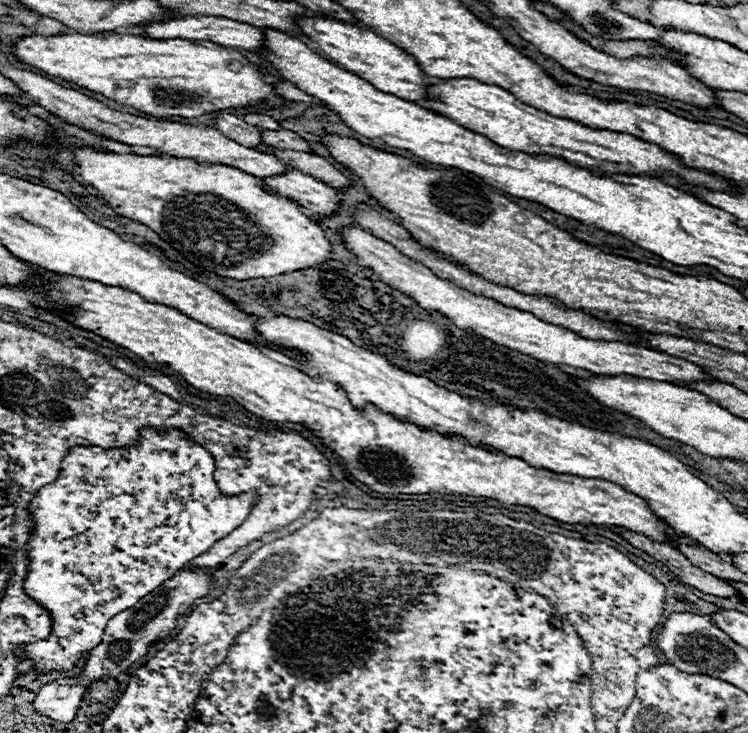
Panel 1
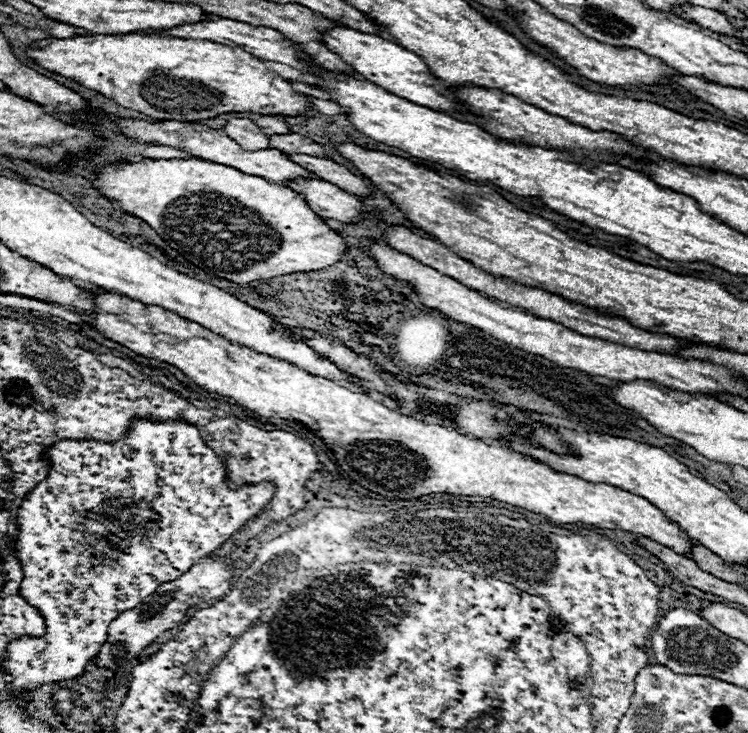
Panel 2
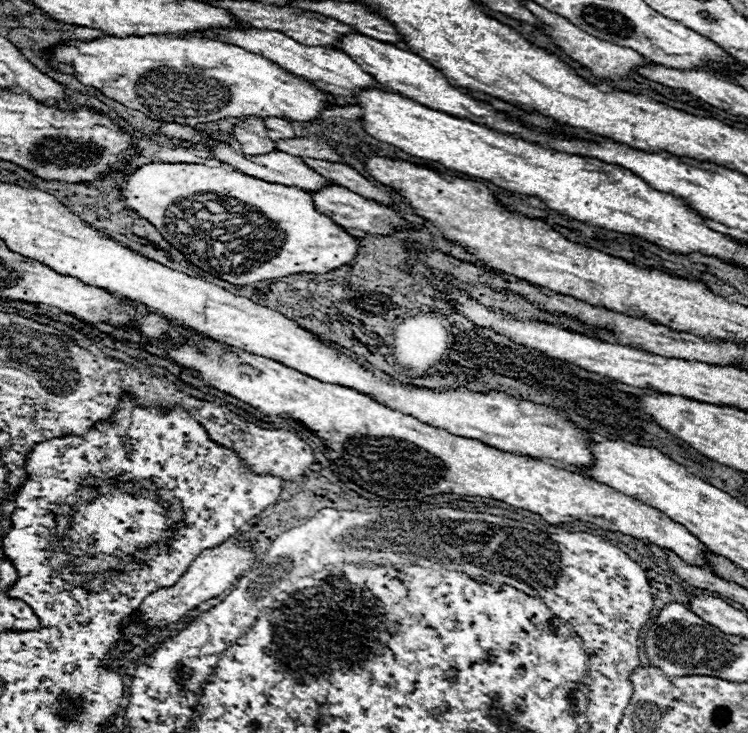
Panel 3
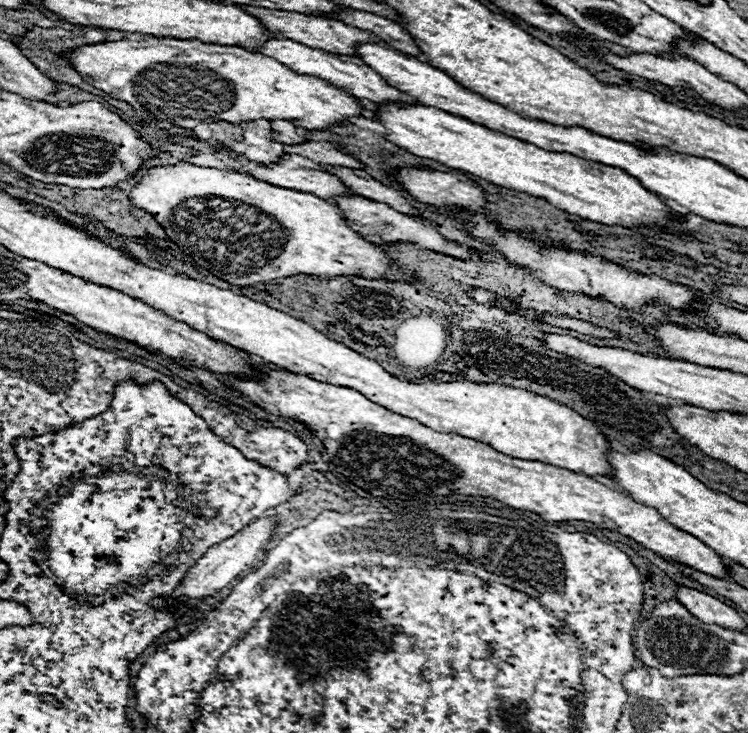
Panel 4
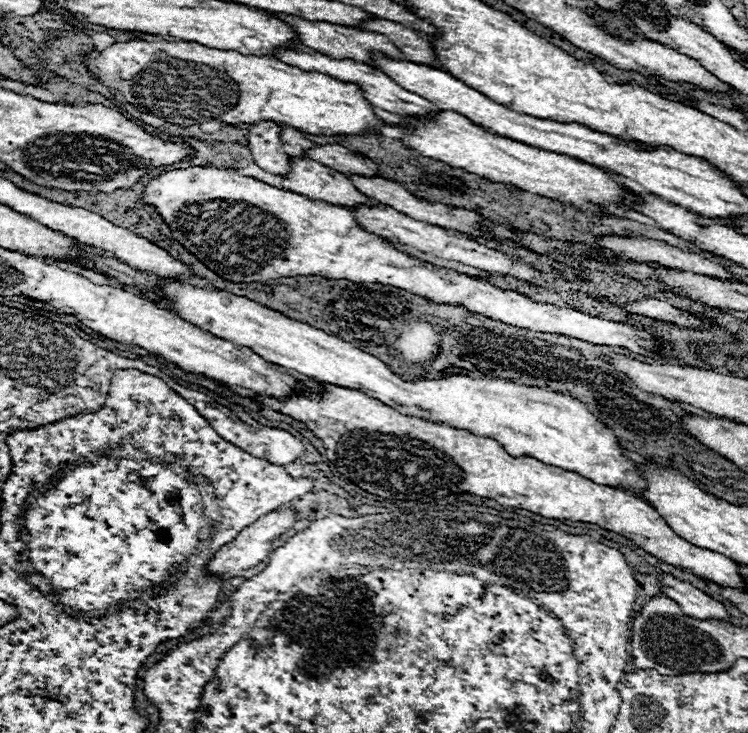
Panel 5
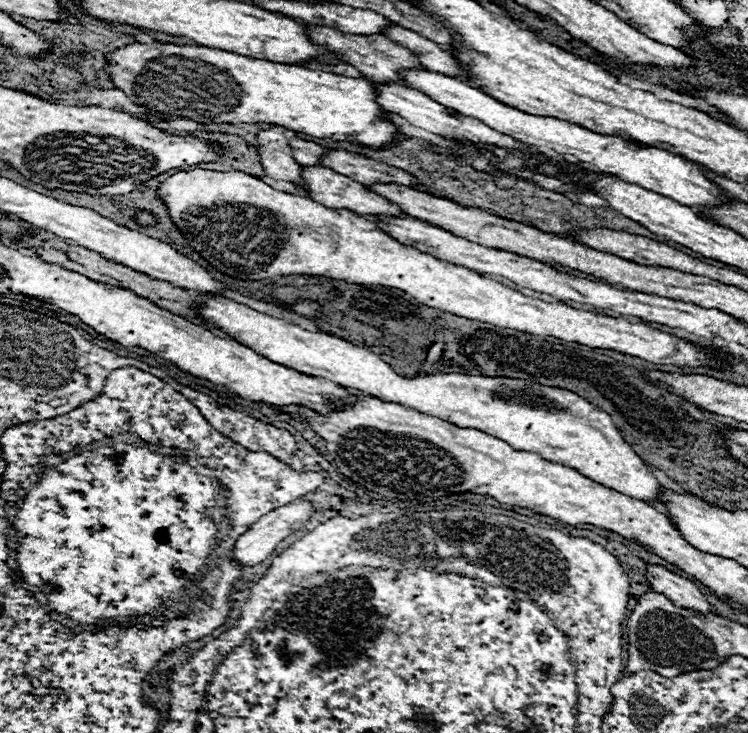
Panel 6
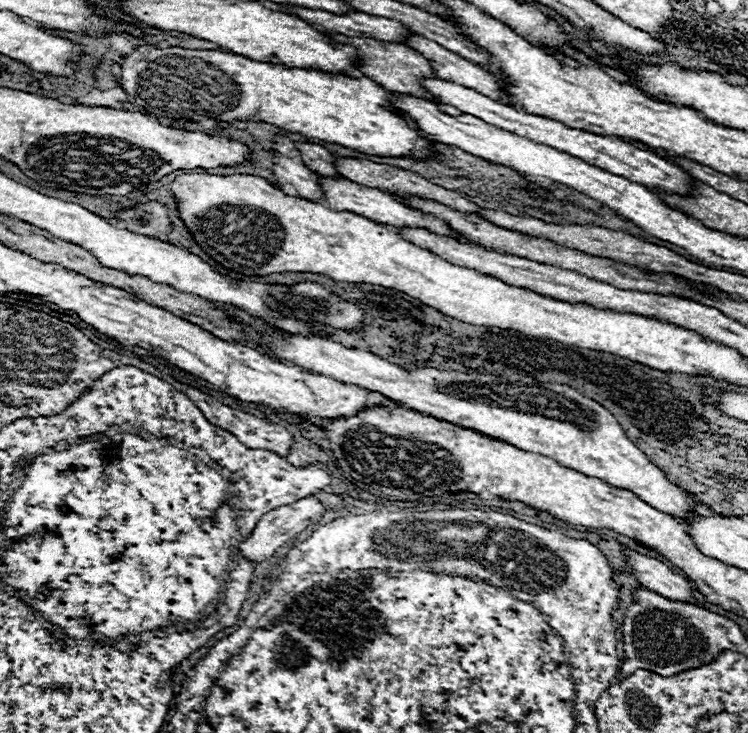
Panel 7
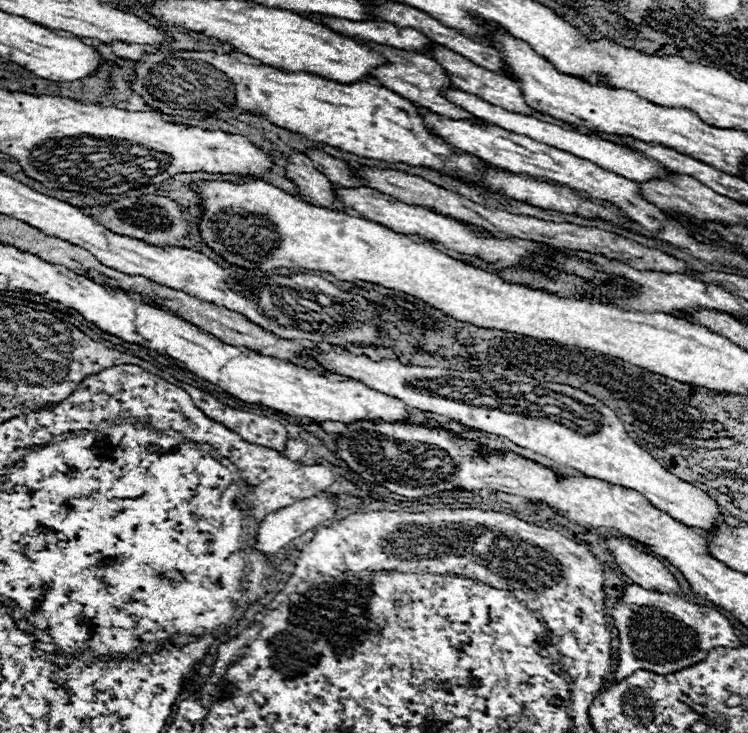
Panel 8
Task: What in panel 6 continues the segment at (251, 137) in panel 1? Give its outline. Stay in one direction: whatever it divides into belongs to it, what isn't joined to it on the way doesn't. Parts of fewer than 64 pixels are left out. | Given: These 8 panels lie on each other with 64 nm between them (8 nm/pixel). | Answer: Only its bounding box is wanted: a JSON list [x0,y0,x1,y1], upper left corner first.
[256,124,300,186]

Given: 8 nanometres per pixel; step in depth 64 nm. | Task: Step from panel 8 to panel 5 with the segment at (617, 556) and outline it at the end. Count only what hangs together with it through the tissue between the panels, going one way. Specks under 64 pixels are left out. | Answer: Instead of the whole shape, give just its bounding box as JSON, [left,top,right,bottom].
[662,572,730,622]

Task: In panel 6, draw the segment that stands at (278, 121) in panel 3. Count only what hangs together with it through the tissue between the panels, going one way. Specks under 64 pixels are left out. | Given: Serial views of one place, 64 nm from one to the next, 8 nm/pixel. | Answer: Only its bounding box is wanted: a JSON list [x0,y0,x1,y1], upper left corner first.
[288,136,324,164]

